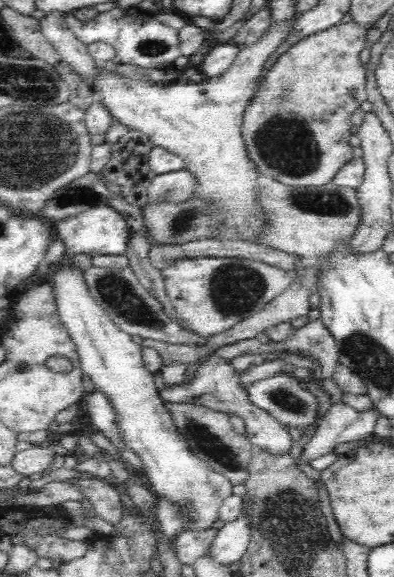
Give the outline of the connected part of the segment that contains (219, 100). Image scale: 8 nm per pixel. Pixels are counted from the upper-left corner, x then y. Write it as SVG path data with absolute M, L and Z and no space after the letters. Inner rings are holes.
M295 19L283 21L283 23L271 23L265 33L253 45L240 47L233 65L219 75L209 77L199 83L180 84L177 82L163 84L152 82L148 79L130 79L115 71L102 68L98 76L92 81L94 87L94 99L100 101L112 119L126 125L129 130L144 133L154 146L162 147L169 153L179 156L184 162L184 167L198 182L191 199L209 201L216 211L224 214L226 223L224 229L216 236L216 239L229 241L243 241L250 245L259 245L257 241L265 235L265 221L263 210L257 202L258 179L260 173L255 163L248 156L244 139L242 138L242 117L245 108L250 103L257 87L262 67L269 60L270 55L290 36Z

